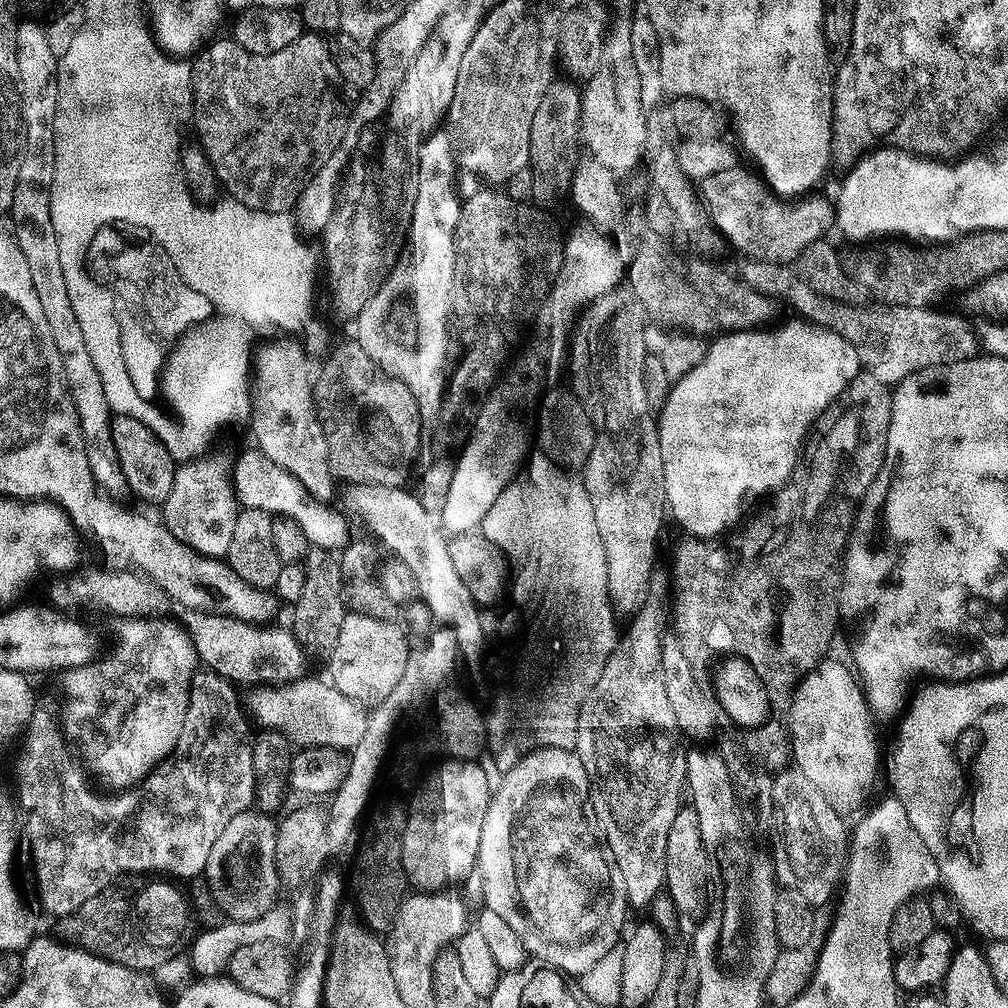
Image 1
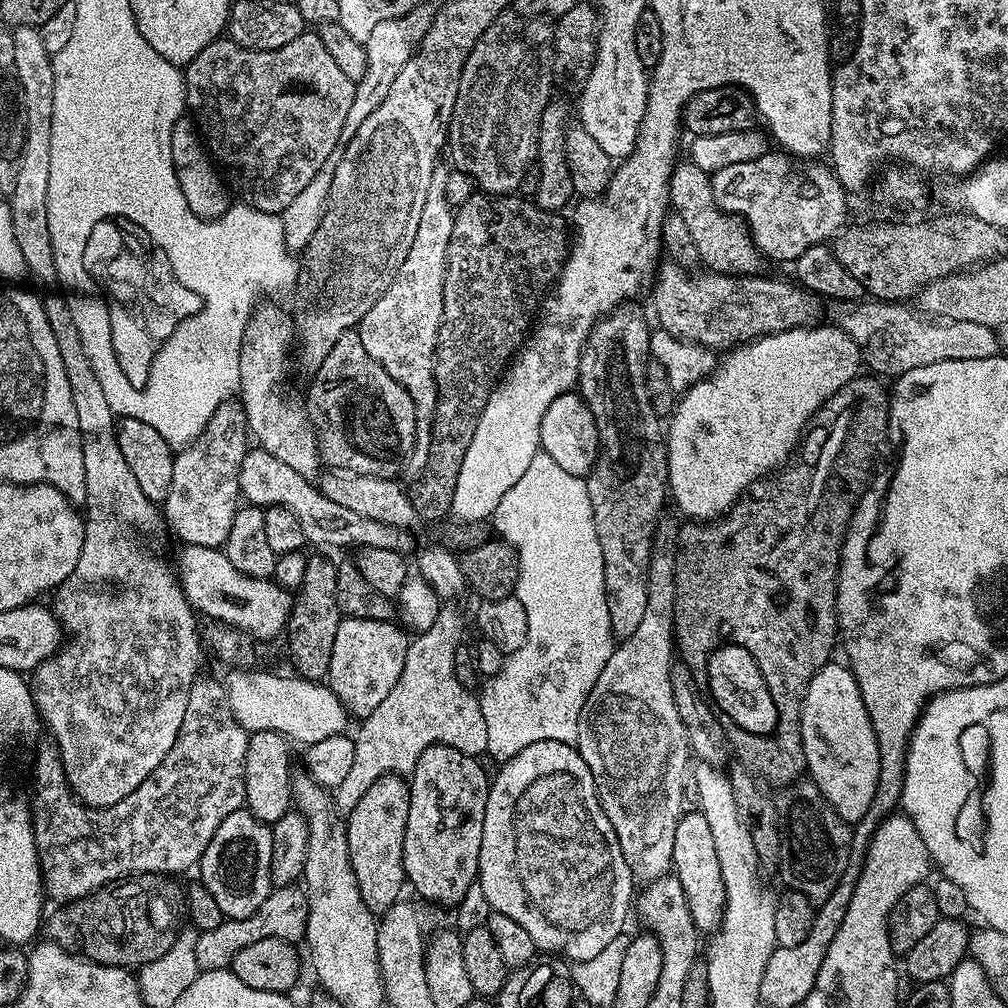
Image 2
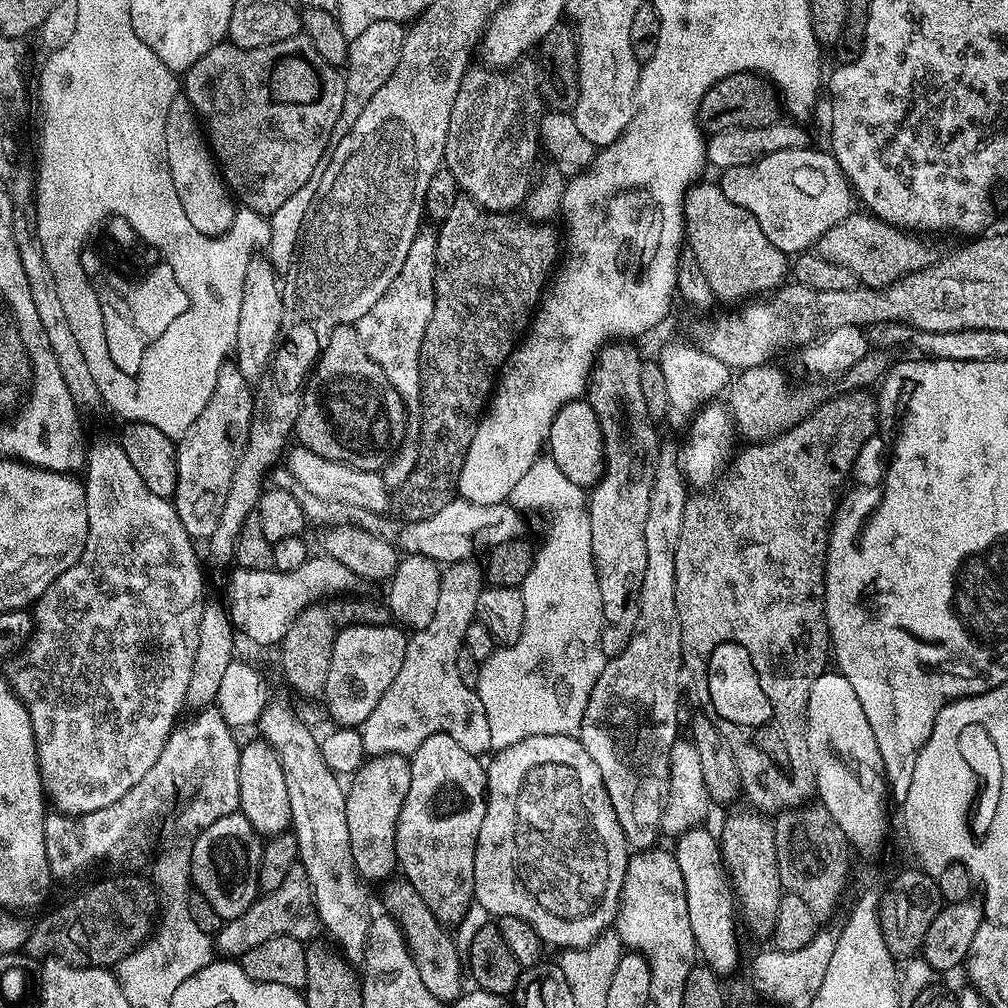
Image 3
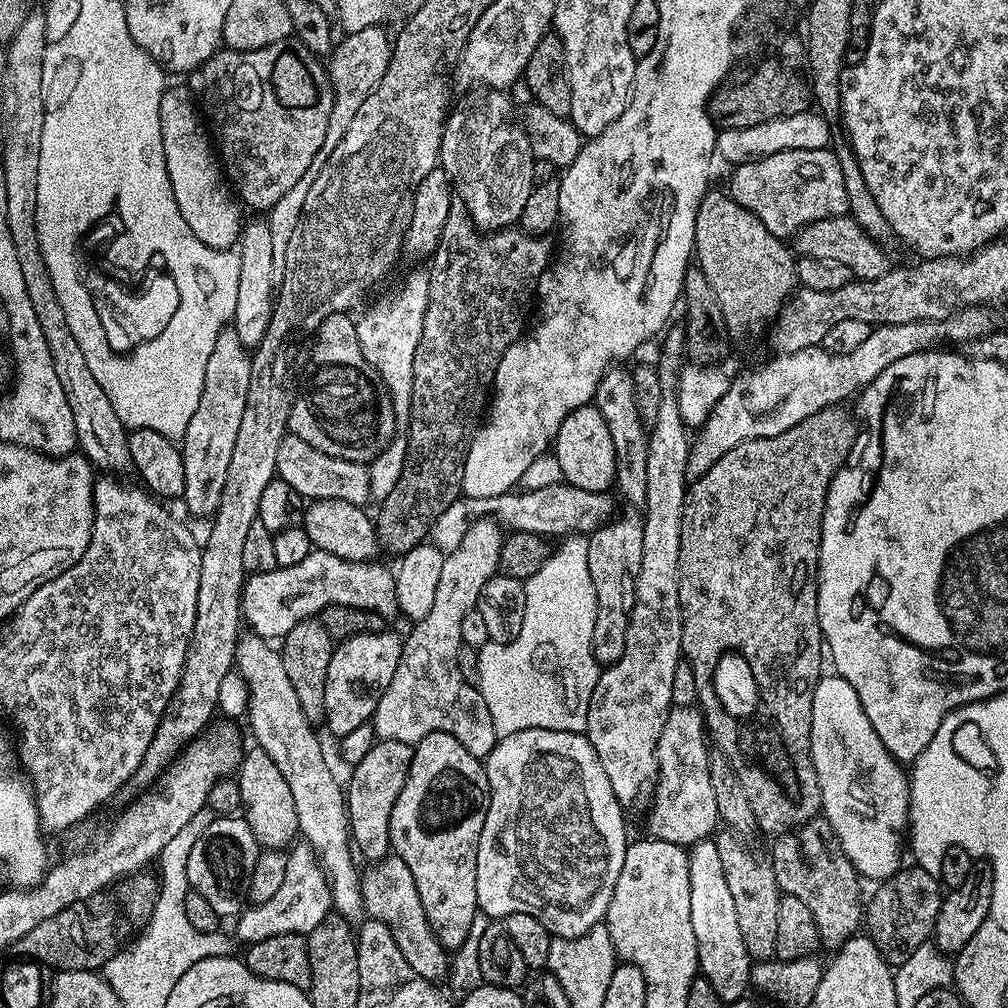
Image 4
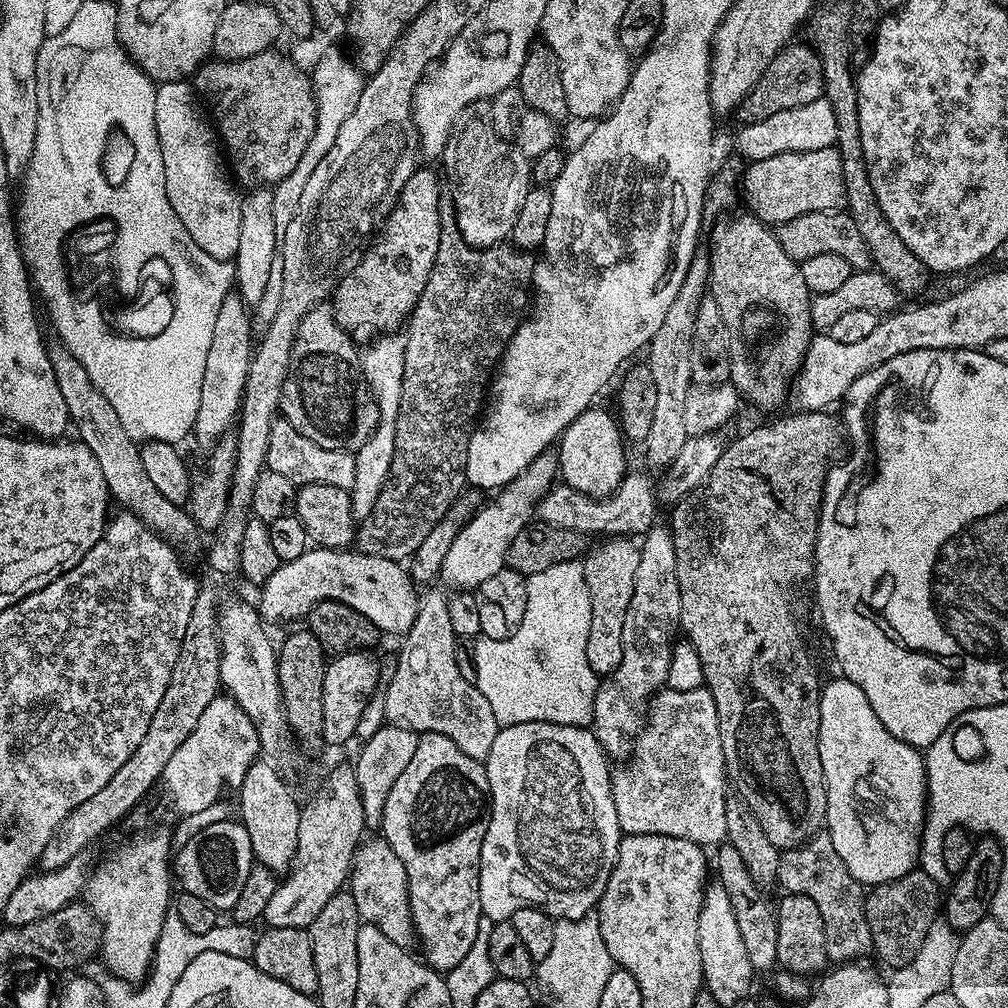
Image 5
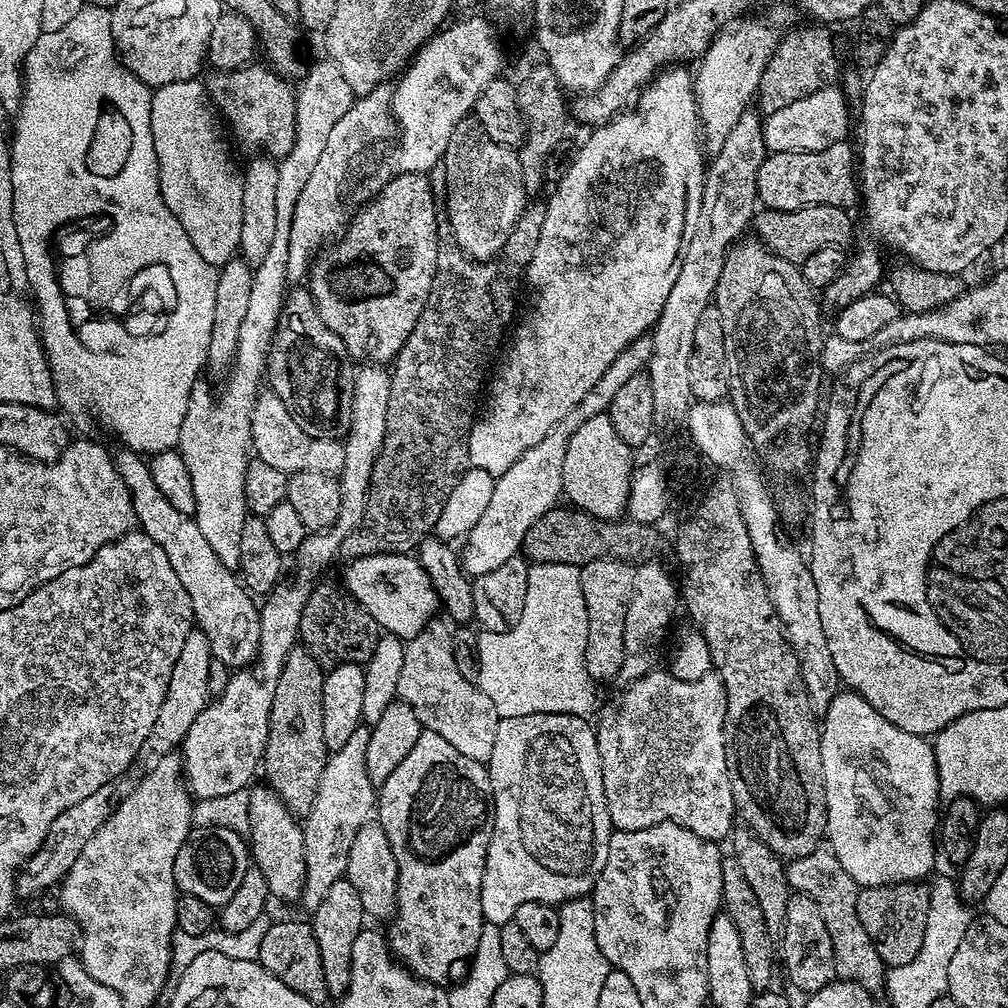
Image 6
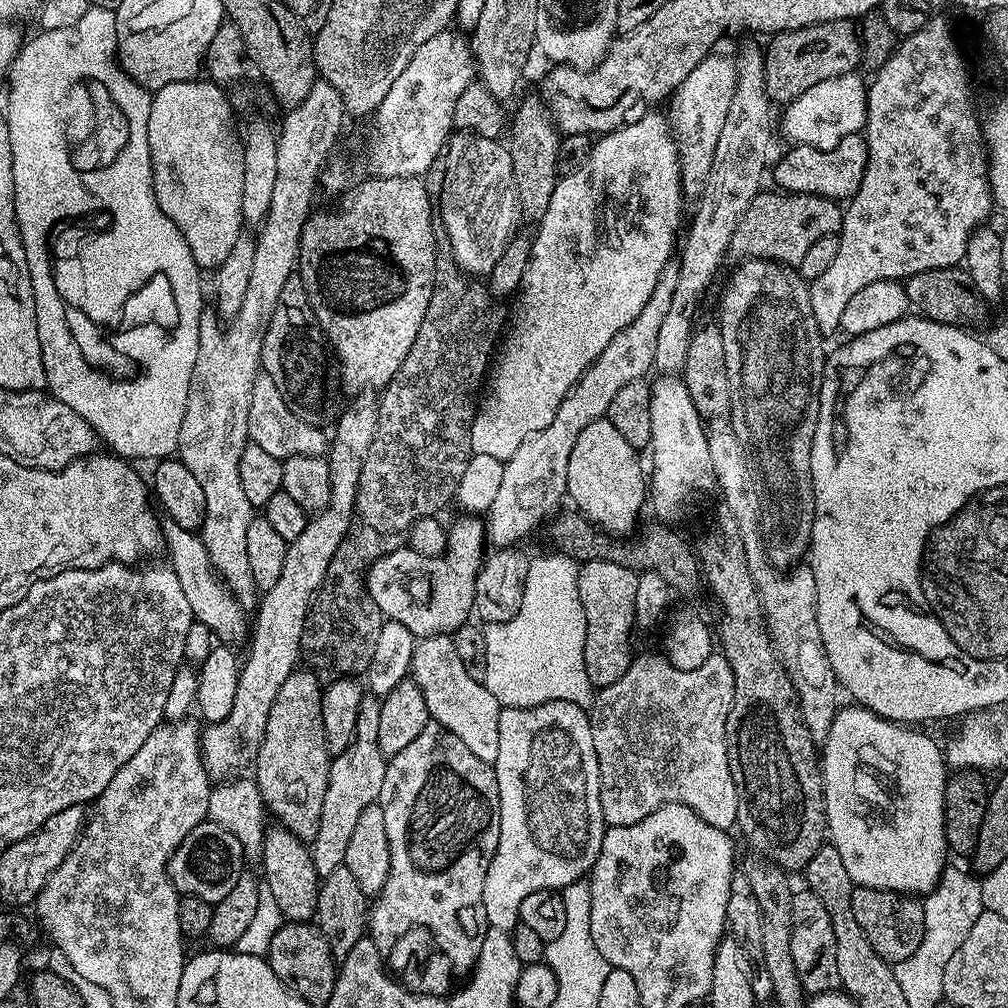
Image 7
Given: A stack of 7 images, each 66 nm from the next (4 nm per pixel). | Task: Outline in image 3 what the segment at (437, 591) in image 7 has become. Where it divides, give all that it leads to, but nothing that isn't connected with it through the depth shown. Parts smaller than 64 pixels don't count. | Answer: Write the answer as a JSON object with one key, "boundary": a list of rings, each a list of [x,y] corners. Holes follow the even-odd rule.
{"boundary":[[[323,554],[309,555],[308,560],[293,572],[277,572],[272,568],[250,570],[242,567],[237,567],[235,571],[228,580],[228,600],[226,599],[233,629],[237,633],[245,632],[256,644],[272,646],[279,645],[286,630],[290,630],[290,622],[294,622],[303,608],[309,608],[325,597],[339,598],[355,593],[356,584],[358,585],[357,576],[346,570],[342,562]]]}

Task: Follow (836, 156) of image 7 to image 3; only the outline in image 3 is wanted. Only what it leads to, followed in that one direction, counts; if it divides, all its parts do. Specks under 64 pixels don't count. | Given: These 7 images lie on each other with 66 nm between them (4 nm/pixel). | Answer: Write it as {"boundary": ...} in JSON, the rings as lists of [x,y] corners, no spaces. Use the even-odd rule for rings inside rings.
{"boundary":[[[812,147],[778,150],[774,154],[760,156],[753,164],[723,169],[718,177],[722,194],[726,194],[730,202],[750,210],[750,214],[758,218],[758,226],[762,226],[762,234],[766,234],[766,238],[770,238],[770,242],[774,242],[774,246],[778,246],[778,250],[786,254],[809,251],[816,241],[822,238],[822,234],[826,234],[826,230],[838,226],[854,211],[854,205],[852,205],[854,189],[844,177],[844,171],[841,170],[836,157],[831,151],[819,152]]]}

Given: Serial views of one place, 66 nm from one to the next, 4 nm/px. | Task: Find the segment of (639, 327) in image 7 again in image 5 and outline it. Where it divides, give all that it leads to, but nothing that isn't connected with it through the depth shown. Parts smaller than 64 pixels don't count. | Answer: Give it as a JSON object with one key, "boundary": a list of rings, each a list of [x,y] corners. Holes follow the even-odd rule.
{"boundary":[[[552,450],[544,452],[538,458],[534,458],[534,462],[530,462],[530,466],[526,466],[526,470],[518,474],[518,478],[510,481],[503,490],[497,491],[496,500],[490,501],[481,512],[480,509],[473,511],[461,527],[460,533],[454,538],[450,550],[446,550],[446,558],[442,562],[439,579],[445,580],[452,590],[475,590],[482,582],[486,582],[486,578],[490,578],[490,574],[498,574],[498,570],[506,567],[510,542],[514,542],[514,538],[518,538],[522,529],[528,527],[533,519],[537,503],[557,483],[559,470],[560,461],[557,453]]]}

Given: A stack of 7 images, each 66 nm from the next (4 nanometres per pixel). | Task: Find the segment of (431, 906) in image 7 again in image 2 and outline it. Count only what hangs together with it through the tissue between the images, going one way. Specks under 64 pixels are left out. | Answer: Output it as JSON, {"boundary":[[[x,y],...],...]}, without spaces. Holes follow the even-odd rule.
{"boundary":[[[431,744],[418,758],[415,770],[410,774],[410,814],[406,818],[406,838],[404,839],[404,874],[410,888],[413,888],[424,900],[433,900],[436,904],[460,904],[464,895],[477,883],[480,874],[480,847],[482,846],[482,826],[488,801],[489,773],[484,773],[481,761],[475,756],[467,756],[445,744]]]}

